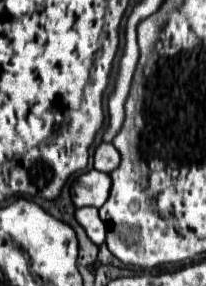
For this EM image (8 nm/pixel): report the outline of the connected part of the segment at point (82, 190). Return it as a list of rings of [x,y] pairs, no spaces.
[[[96,169],[80,175],[72,187],[72,201],[76,207],[102,207],[106,203],[106,199],[110,197],[110,187],[112,187],[112,179],[106,173],[100,173]]]

